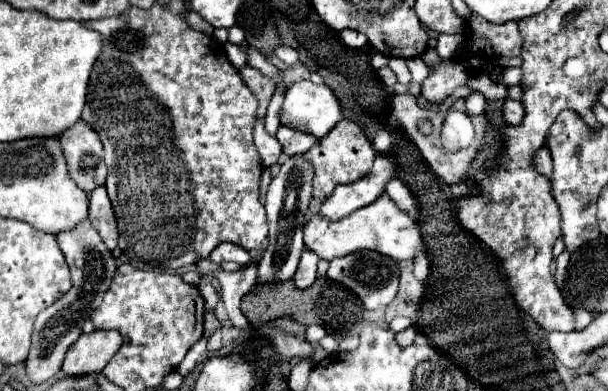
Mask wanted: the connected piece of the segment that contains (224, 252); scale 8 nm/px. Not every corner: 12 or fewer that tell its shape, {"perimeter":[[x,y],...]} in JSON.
{"perimeter":[[221,243],[213,249],[213,263],[235,261],[247,265],[251,253],[233,243]]}

